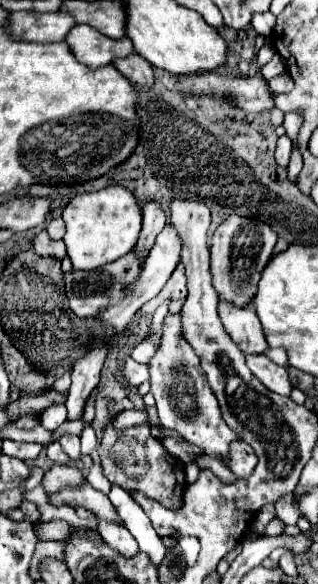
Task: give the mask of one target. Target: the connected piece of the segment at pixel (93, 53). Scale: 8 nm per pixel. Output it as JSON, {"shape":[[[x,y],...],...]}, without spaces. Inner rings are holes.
{"shape":[[[77,24],[69,32],[69,38],[65,38],[65,42],[71,46],[75,58],[89,68],[109,66],[117,58],[127,58],[135,52],[127,36],[121,40],[113,40],[87,24]]]}

